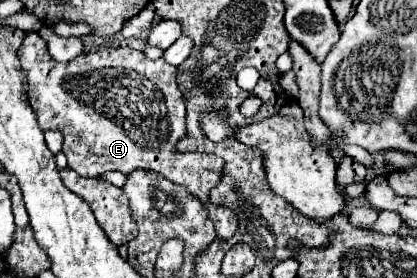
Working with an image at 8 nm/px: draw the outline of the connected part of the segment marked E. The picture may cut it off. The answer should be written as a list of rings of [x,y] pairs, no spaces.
[[[28,33],[22,47],[20,47],[20,63],[24,71],[28,73],[28,85],[30,85],[30,101],[32,109],[36,111],[40,127],[46,129],[58,129],[64,133],[64,147],[62,151],[68,157],[68,167],[74,169],[82,177],[100,177],[106,171],[120,171],[124,175],[144,169],[160,173],[162,177],[186,187],[196,195],[204,207],[208,207],[208,213],[212,215],[212,221],[216,223],[218,239],[230,239],[238,229],[238,217],[232,209],[222,205],[210,203],[210,189],[216,187],[222,179],[224,171],[224,159],[218,155],[196,155],[196,153],[184,153],[176,155],[174,145],[178,139],[184,137],[184,97],[176,83],[178,69],[168,65],[162,57],[152,61],[138,49],[128,49],[128,45],[122,47],[100,47],[98,51],[82,53],[76,59],[62,63],[54,61],[46,47],[44,39],[36,33]]]

